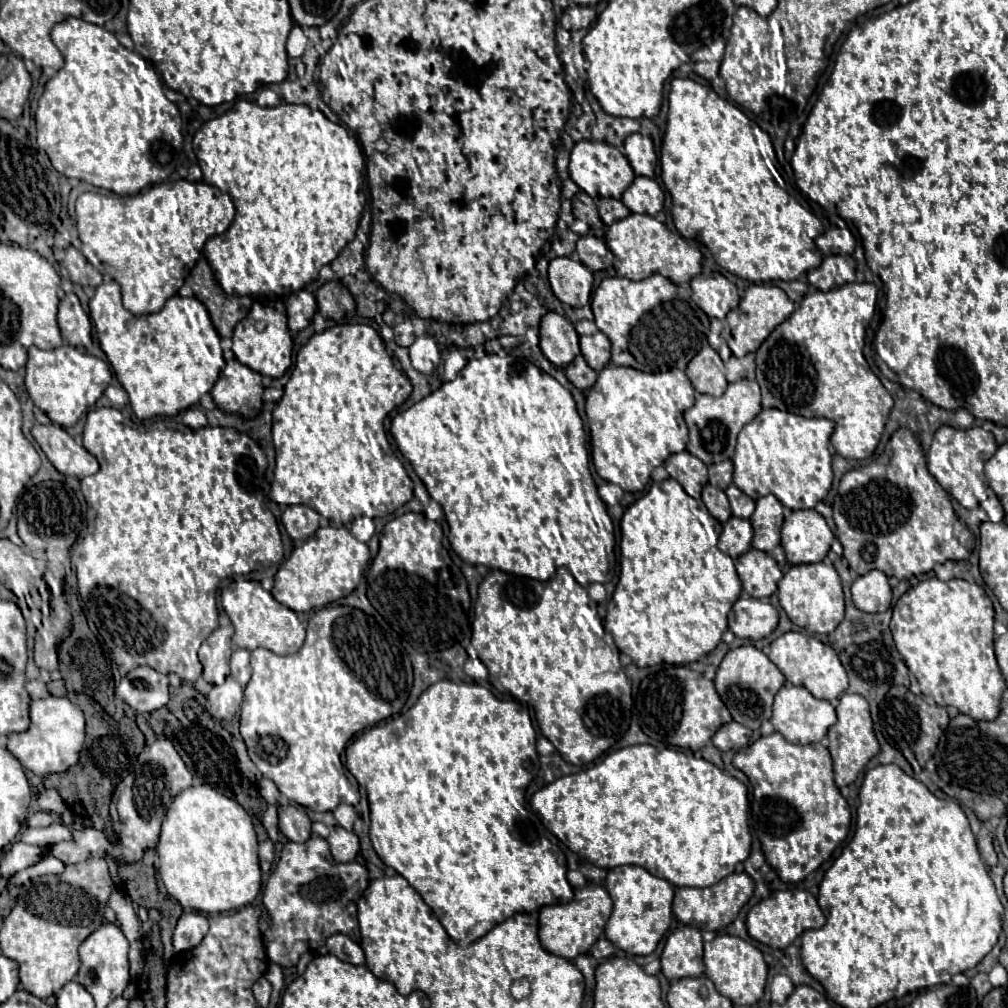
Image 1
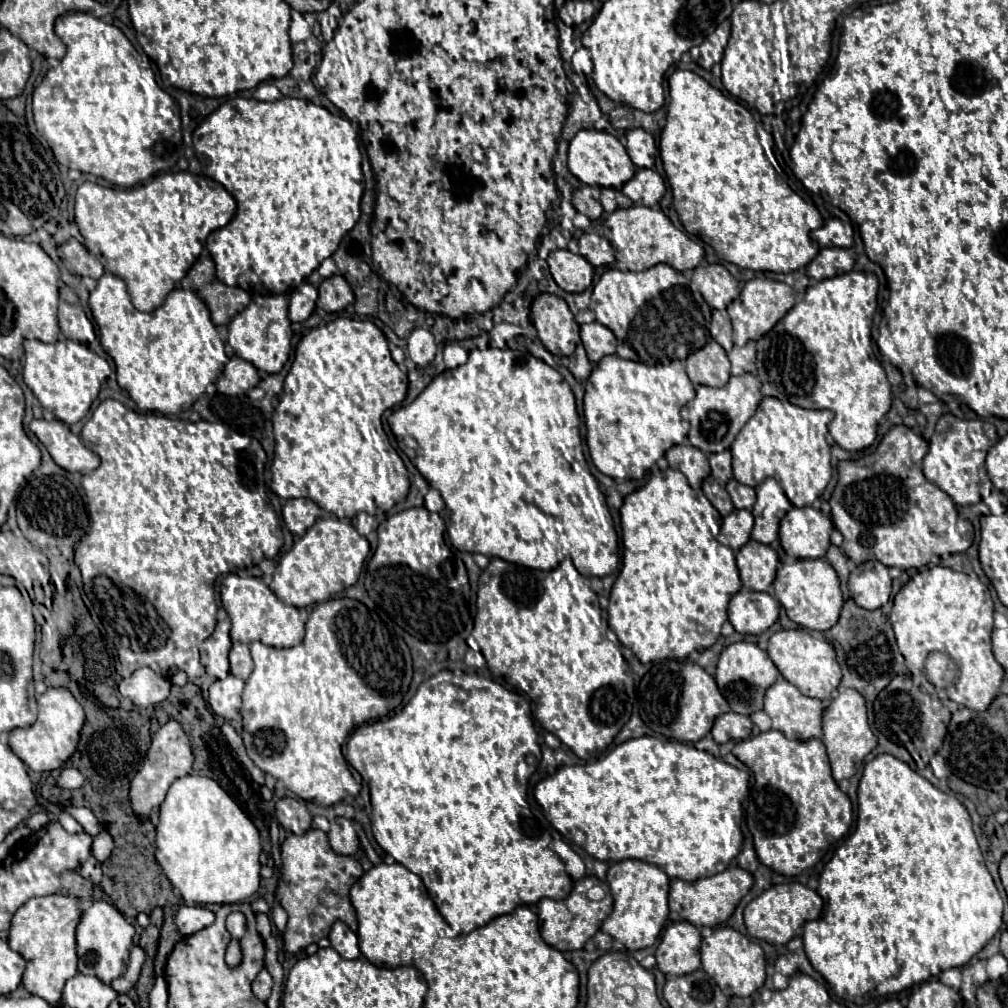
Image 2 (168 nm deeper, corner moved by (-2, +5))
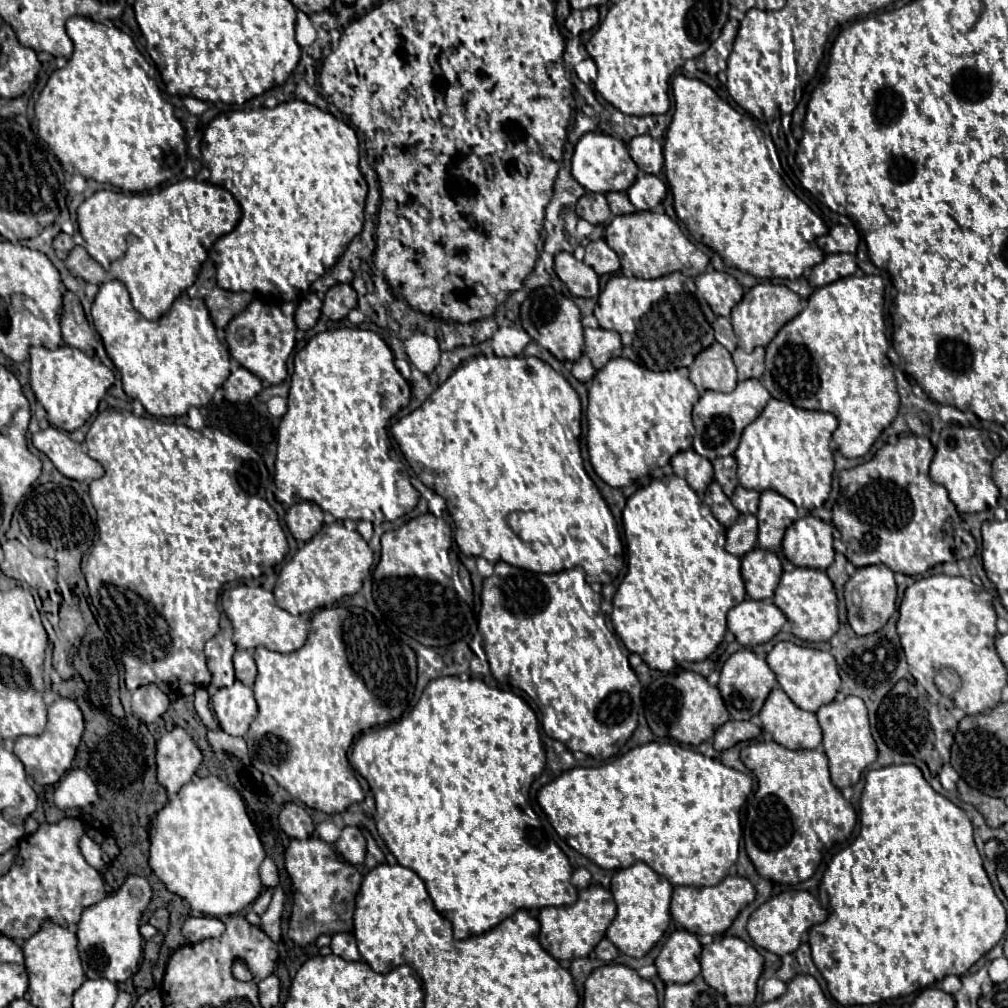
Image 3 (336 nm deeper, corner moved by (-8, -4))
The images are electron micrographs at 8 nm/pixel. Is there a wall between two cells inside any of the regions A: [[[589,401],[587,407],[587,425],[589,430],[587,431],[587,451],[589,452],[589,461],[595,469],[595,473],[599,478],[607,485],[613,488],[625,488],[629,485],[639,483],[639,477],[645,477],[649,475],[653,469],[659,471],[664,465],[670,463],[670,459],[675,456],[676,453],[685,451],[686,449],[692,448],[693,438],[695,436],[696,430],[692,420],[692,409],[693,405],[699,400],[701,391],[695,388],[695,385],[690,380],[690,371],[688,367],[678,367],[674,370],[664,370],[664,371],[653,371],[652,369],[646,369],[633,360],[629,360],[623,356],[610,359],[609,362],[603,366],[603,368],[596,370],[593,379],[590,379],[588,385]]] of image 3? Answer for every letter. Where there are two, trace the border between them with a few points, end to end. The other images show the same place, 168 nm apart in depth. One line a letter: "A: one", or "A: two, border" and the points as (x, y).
A: one

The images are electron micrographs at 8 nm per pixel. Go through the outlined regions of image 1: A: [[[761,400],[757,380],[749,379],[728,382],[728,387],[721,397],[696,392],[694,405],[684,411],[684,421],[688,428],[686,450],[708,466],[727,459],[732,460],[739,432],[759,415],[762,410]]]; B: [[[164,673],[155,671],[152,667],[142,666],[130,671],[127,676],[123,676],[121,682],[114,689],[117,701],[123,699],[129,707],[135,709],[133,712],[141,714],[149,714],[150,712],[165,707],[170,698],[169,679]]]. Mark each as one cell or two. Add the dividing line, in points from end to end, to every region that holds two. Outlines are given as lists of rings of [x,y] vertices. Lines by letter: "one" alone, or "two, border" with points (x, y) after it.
A: one
B: one

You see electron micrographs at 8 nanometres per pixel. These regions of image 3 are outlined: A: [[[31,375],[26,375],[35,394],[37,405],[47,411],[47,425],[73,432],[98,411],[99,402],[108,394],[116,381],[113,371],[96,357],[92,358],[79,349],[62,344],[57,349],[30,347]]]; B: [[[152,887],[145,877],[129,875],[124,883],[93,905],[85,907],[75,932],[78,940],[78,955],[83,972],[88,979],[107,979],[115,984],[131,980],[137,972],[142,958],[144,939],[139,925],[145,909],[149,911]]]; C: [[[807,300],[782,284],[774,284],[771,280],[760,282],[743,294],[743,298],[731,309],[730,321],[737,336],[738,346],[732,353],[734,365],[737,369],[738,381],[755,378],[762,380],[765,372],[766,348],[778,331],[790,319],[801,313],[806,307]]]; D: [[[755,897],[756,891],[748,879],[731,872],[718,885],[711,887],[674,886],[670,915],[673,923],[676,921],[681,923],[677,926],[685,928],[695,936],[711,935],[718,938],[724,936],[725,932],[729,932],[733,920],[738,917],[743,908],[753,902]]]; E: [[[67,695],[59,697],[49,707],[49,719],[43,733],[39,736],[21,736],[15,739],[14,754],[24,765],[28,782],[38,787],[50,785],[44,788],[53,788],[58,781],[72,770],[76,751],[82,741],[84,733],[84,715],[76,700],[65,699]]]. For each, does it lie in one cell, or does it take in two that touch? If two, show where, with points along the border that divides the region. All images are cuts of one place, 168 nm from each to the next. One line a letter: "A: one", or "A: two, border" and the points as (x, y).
A: one
B: one
C: two, border (737, 346), (746, 351), (751, 351), (760, 345), (765, 348)
D: one
E: one

